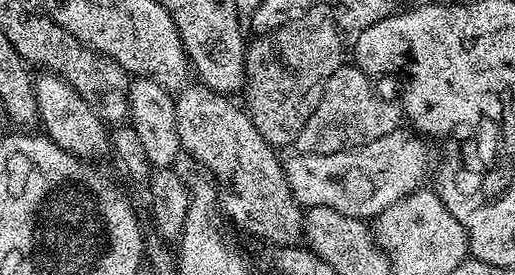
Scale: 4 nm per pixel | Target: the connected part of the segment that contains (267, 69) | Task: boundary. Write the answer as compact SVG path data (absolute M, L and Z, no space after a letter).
M332 23L317 24L314 28L294 26L280 28L248 41L245 50L244 107L251 122L267 143L278 150L296 145L299 130L307 118L315 114L325 83L343 67L347 48L341 45L341 36Z

